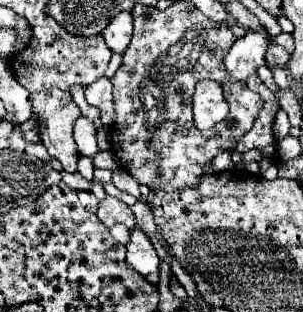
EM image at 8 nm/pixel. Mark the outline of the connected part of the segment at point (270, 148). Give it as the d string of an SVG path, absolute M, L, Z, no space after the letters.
M250 77L248 85L252 89L256 89L256 93L262 95L264 107L258 113L258 119L256 119L256 125L252 127L252 133L246 133L246 137L238 143L236 151L244 153L244 149L252 149L254 147L254 149L260 149L266 155L266 159L276 161L276 143L274 143L274 137L272 137L272 123L274 123L274 117L276 117L276 113L280 109L278 107L278 99L256 77Z

